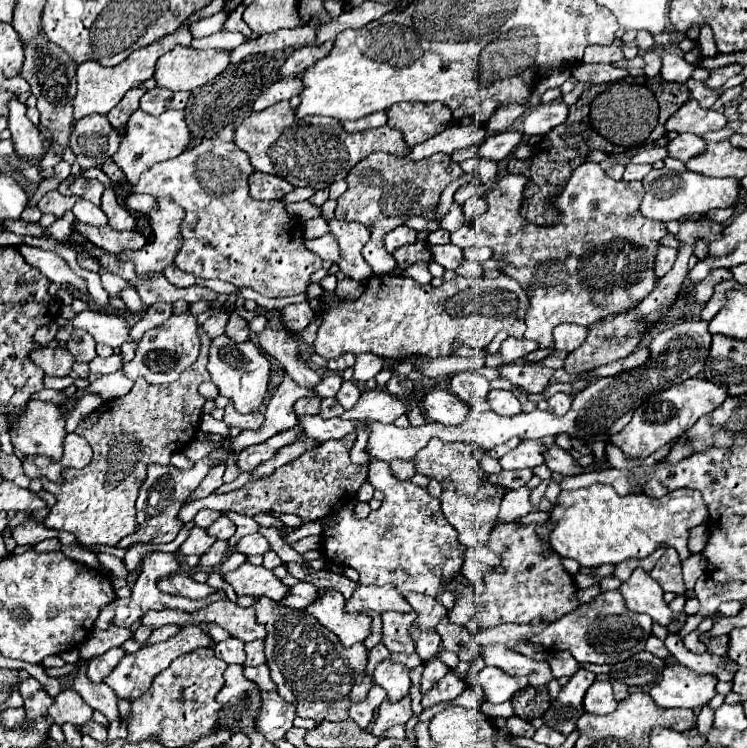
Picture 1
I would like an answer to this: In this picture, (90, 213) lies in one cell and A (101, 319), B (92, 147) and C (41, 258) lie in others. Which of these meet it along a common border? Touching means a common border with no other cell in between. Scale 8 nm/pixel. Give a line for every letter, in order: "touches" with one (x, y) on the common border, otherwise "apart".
A: apart
B: apart
C: apart

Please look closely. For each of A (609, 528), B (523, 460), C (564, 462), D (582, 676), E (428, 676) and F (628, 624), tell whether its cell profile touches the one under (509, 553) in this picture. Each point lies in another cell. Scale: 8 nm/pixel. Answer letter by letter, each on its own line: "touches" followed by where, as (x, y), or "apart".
A: touches (556, 553)
B: apart
C: apart
D: apart
E: apart
F: touches (564, 614)

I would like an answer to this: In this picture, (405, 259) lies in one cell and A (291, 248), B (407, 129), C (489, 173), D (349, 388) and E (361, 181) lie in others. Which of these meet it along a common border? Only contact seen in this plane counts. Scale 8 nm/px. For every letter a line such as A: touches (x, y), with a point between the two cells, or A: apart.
A: apart
B: apart
C: apart
D: apart
E: touches (396, 263)

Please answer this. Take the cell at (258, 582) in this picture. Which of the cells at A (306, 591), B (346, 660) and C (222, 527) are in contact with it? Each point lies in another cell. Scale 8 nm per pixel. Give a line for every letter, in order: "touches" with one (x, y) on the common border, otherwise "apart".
A: touches (286, 594)
B: touches (268, 597)
C: apart

